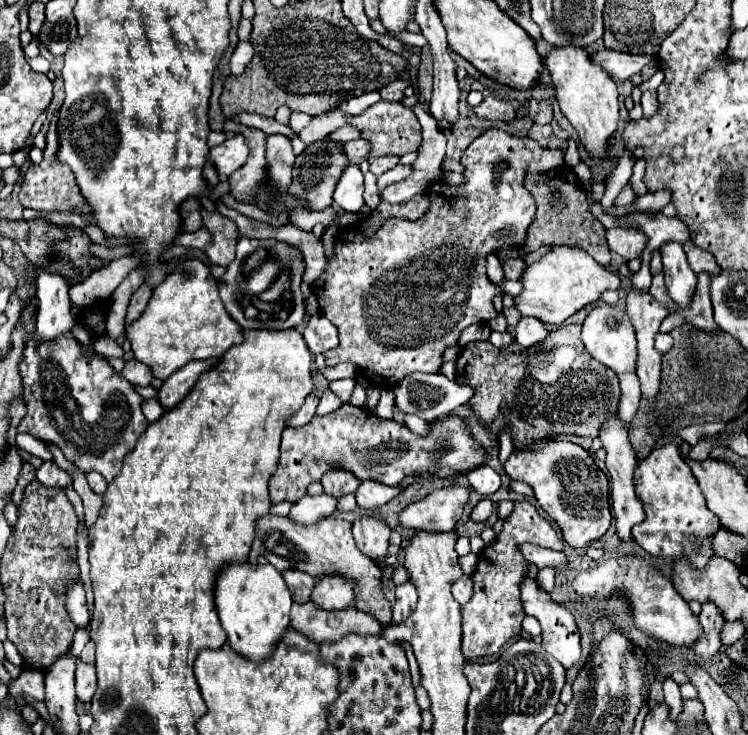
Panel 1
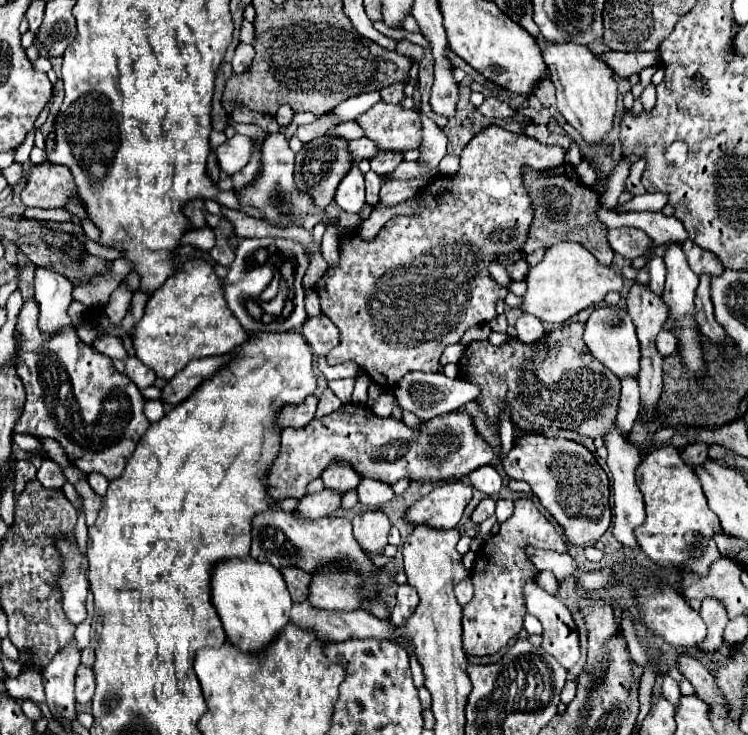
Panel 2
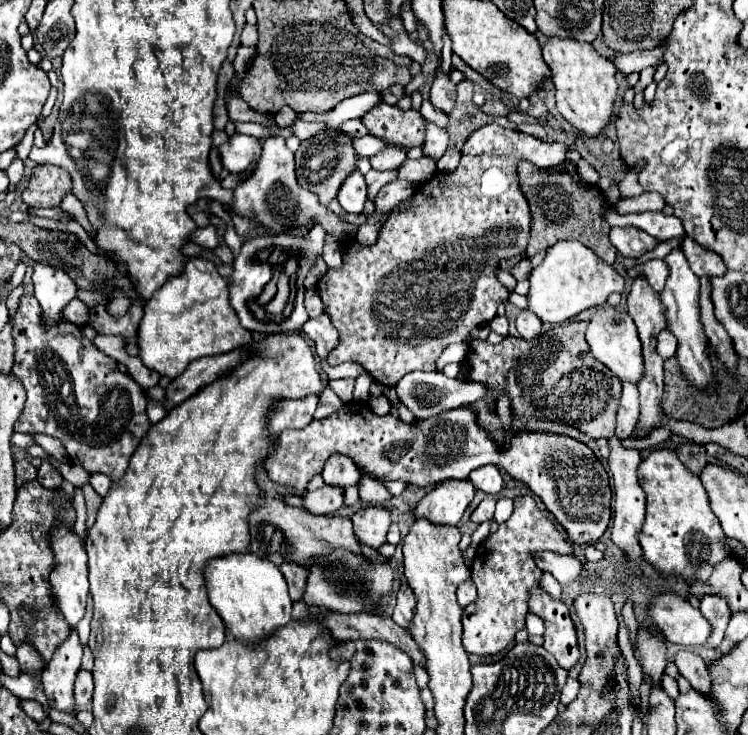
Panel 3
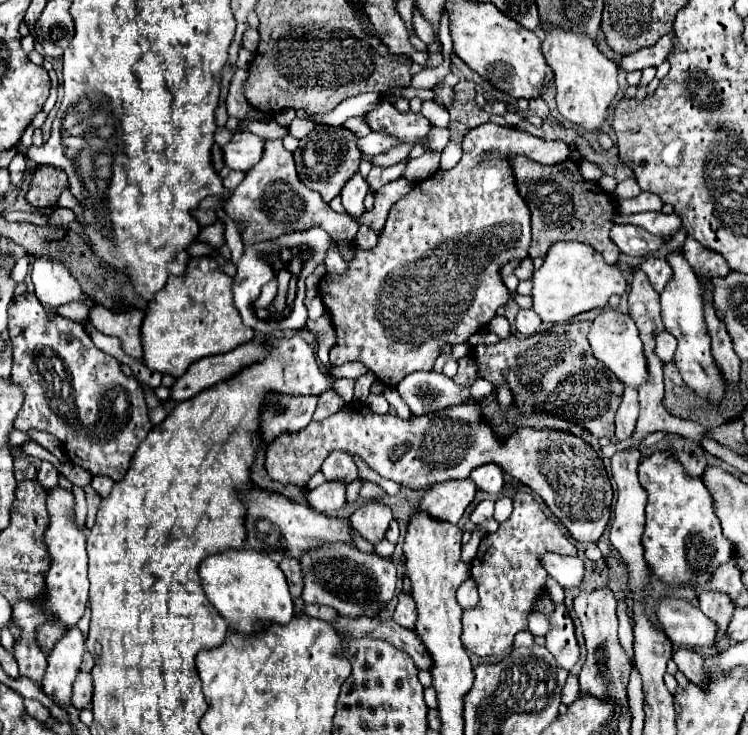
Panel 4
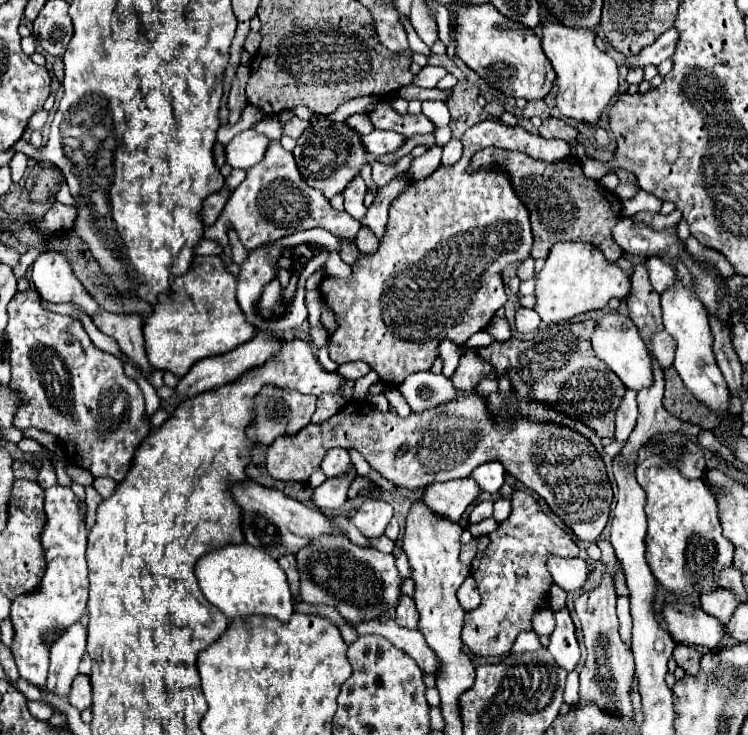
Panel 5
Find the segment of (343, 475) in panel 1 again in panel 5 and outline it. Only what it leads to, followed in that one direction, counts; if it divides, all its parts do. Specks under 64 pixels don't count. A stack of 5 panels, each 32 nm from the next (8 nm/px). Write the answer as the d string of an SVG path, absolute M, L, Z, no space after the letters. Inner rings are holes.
M332 448L324 462L322 462L322 470L326 474L326 478L332 478L332 476L340 476L340 474L346 474L354 468L352 460L350 460L350 454L342 448Z

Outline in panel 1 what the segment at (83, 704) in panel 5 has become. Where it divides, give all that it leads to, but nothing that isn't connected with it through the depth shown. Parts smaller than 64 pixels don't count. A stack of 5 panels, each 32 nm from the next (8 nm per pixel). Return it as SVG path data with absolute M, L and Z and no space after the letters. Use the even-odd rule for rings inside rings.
M82 660L76 664L76 696L80 702L90 702L96 692L96 668L94 664L84 664Z

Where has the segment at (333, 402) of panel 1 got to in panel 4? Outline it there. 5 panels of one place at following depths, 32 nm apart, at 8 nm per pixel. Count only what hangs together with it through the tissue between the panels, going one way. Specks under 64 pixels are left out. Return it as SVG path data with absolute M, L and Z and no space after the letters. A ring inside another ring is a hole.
M326 390L318 398L318 408L314 412L314 420L324 420L330 414L338 412L338 408L342 408L342 406L344 406L344 400L334 390Z

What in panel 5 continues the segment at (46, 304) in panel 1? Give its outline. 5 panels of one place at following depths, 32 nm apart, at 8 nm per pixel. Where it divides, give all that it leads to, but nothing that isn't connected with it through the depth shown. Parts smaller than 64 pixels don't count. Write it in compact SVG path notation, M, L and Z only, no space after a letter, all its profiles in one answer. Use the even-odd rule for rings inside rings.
M58 252L40 254L32 264L32 282L38 296L46 302L52 302L52 304L76 302L90 316L98 310L98 304L94 302L94 298L84 290L80 280L72 274L64 254L58 254Z

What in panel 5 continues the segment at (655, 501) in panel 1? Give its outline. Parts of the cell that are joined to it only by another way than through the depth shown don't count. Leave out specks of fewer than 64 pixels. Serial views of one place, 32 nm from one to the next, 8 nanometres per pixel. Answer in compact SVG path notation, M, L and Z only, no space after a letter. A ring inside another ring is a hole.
M652 454L636 468L638 484L648 494L646 502L646 562L656 580L672 592L694 592L714 588L714 576L732 564L732 544L722 536L718 506L704 480L688 480L664 456Z

